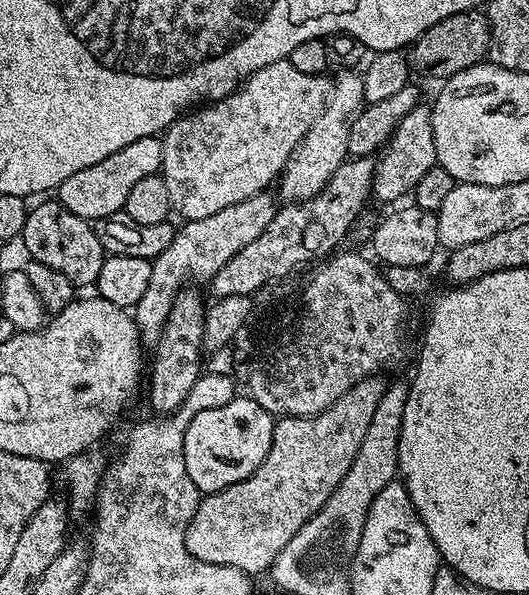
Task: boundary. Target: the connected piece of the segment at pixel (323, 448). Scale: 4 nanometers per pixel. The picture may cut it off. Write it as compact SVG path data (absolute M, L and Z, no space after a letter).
M380 377L363 379L355 383L349 391L342 393L342 397L338 397L338 401L334 401L334 405L330 405L322 413L277 418L272 429L270 453L266 453L262 465L258 465L258 469L254 469L254 473L250 473L250 477L246 477L221 491L205 494L201 498L198 509L186 529L186 549L188 552L194 557L198 557L198 561L206 561L210 565L233 567L244 571L249 577L257 577L256 575L262 574L263 571L265 574L278 557L278 553L282 553L282 549L286 549L286 545L290 545L290 537L294 537L294 533L298 533L298 529L302 529L302 525L306 521L310 521L310 517L314 517L314 513L318 513L318 509L322 509L322 505L326 505L330 493L334 493L334 489L338 489L338 481L342 481L342 477L346 477L346 469L350 469L350 465L354 465L354 457L358 457L358 448L362 446L362 437L366 437L366 428L370 426L370 421L374 418L374 408L378 406L378 401L384 396L385 386L385 380L380 380Z

